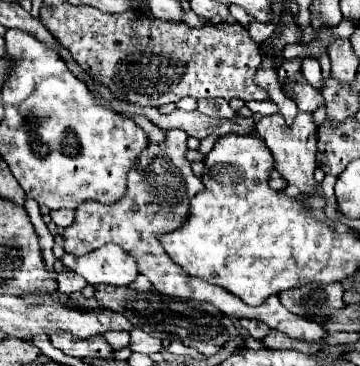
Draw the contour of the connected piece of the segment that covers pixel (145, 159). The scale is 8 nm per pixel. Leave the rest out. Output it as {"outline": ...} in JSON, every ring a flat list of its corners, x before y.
{"outline":[[169,129,167,143,161,145,149,143,149,147,141,153,137,165,129,173,127,195,121,201,117,201,117,205,101,205,97,201,85,201,77,207,75,221,63,231,65,253,83,257,91,251,101,249,107,243,115,243,137,261,139,273,145,275,159,293,211,303,229,317,263,321,269,329,283,331,291,339,309,341,309,343,321,343,323,339,327,339,327,331,321,325,289,313,281,305,279,297,269,297,269,301,261,303,259,307,249,307,239,297,227,293,225,289,209,285,207,281,201,281,197,277,189,277,179,265,175,265,169,259,165,249,161,249,157,237,181,227,181,223,187,219,189,213,189,199,195,197,199,191,203,191,203,183,199,177,193,175,189,161,185,159,185,151,187,151,187,133,183,129]]}

